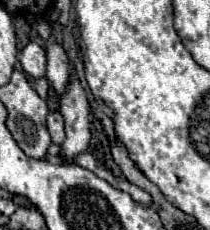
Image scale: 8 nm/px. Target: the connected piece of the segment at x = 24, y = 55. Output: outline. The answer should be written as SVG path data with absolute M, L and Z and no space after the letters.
M29 43L23 51L21 51L21 59L19 59L21 67L25 73L29 73L31 77L39 79L39 77L45 77L45 65L47 65L47 59L45 59L45 49L39 45L39 43Z

